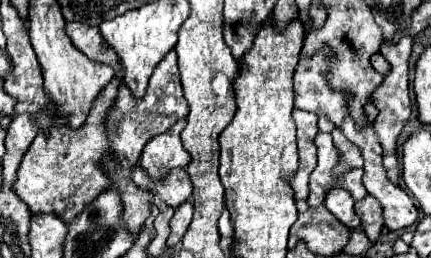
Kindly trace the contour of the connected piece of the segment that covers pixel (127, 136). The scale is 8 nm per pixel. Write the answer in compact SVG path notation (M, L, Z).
M175 51L167 53L163 57L163 61L155 67L155 71L149 79L147 93L141 101L137 101L123 83L119 85L119 93L105 119L105 133L109 139L109 155L105 155L101 159L101 171L111 181L109 189L115 189L123 201L121 221L127 225L129 233L139 233L141 225L149 217L149 203L151 203L151 195L137 189L137 185L133 185L133 181L129 181L129 169L133 165L139 165L139 155L141 155L143 145L151 137L169 129L181 117L187 117L187 101L183 97L183 89L181 89L181 81L179 81Z

